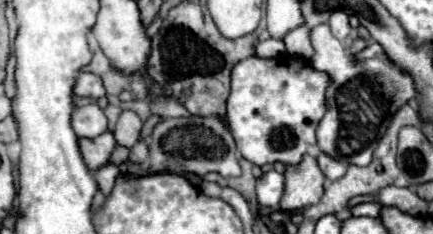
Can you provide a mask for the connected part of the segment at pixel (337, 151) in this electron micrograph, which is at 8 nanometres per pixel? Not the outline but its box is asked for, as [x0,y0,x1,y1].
[311,23,415,165]

